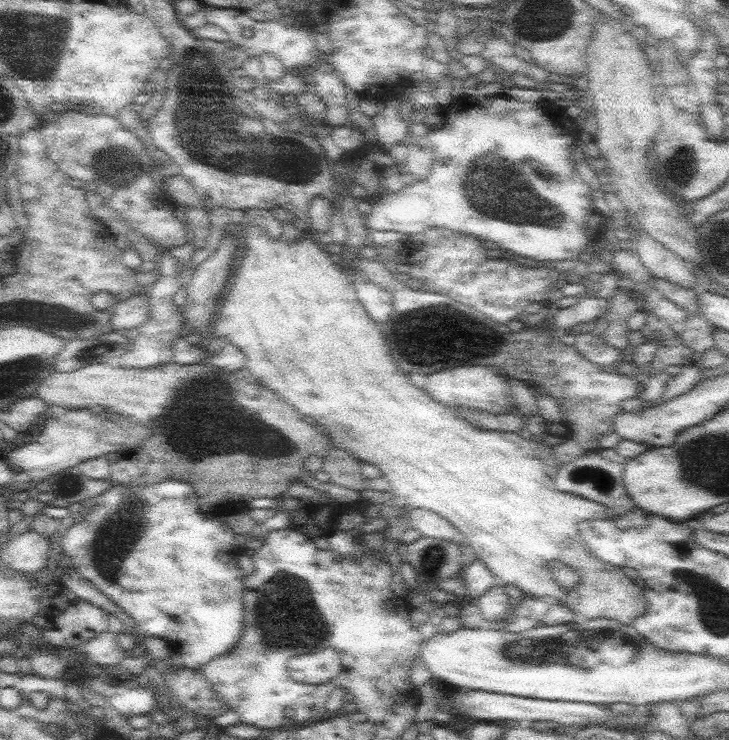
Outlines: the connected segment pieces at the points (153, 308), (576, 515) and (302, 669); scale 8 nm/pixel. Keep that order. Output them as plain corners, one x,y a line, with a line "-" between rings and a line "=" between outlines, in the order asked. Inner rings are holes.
164,249
160,252
157,262
157,281
152,286
147,286
146,291
150,302
150,319
139,328
125,332
127,337
134,341
130,343
129,349
121,354
122,366
124,368
143,369
160,366
173,361
173,342
182,336
185,326
182,309
174,304
174,295
182,287
182,276
178,271
176,258
170,254
171,249
=
248,224
248,228
244,230
244,258
242,262
242,270
238,272
238,278
234,280
234,286
230,288
230,292
226,298
223,298
224,306
219,306
220,316
216,316
212,326
213,338
227,338
230,344
237,346
247,356
245,367
253,374
254,379
264,386
266,389
274,393
278,393
282,401
294,406
300,414
311,416
314,418
316,424
335,442
335,445
342,450
351,454
361,462
368,462
377,466
382,474
389,480
391,484
389,492
392,498
389,502
390,510
386,512
388,518
380,519
380,526
383,527
386,535
385,545
383,551
389,563
393,566
393,579
391,580
391,587
398,596
408,595
408,586
400,575
400,565
402,558
398,555
397,547
402,541
404,533
410,529
411,522
409,514
416,508
426,508
432,510
440,516
447,518
457,529
458,532
464,536
466,545
472,546
476,556
489,566
489,569
494,573
495,578
502,584
510,584
522,589
525,594
533,594
536,597
543,597
551,603
565,604
569,606
578,619
592,620
592,619
614,619
622,624
628,626
633,622
644,616
648,608
648,601
645,597
645,592
642,586
635,583
635,580
630,579
624,575
622,566
612,566
603,560
596,558
584,543
582,535
580,535
579,526
582,521
589,521
595,518
609,519
615,514
614,511
598,501
588,500
582,495
570,494
569,492
562,492
557,488
555,483
556,475
559,473
561,462
555,457
553,453
553,446
542,445
543,437
532,435
532,439
524,439
522,433
508,432
504,430
486,431
482,428
475,427
469,420
462,416
457,416
456,412
434,401
424,389
416,387
416,384
410,380
408,374
402,374
400,366
396,364
396,360
390,354
390,348
384,340
384,332
379,324
376,324
364,306
359,302
357,293
354,287
354,280
352,273
344,270
341,264
336,264
332,260
331,254
324,251
324,245
311,240
311,234
306,231
300,236
298,241
294,243
286,243
282,238
274,241
272,237
259,226
-
551,562
564,562
571,570
577,572
579,581
571,590
561,586
551,571
=
334,648
302,653
289,659
290,678
296,682
320,685
341,672
341,654

